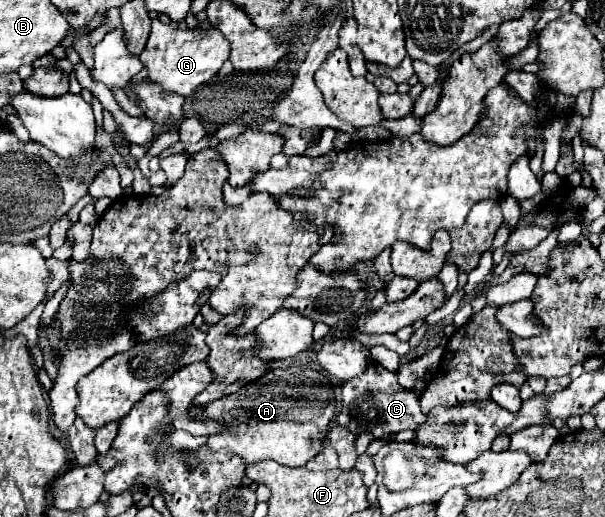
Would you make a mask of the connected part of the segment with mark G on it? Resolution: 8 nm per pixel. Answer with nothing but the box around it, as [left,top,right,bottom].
[139,20,229,96]

